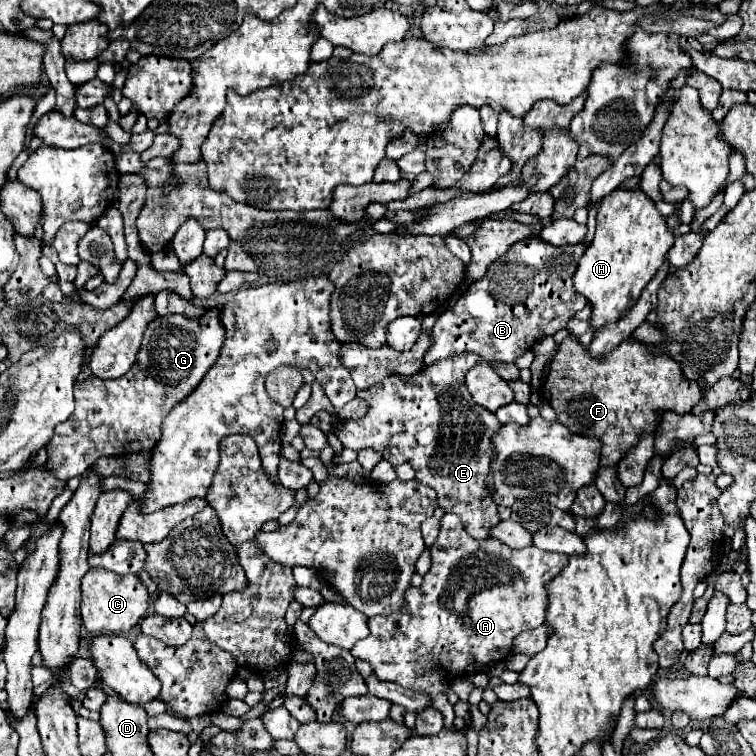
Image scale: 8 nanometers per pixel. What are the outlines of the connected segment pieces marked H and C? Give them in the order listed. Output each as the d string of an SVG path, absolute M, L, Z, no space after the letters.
M614 189L606 199L602 199L596 215L596 235L594 241L588 245L584 255L580 257L576 275L574 275L574 289L584 295L592 305L592 325L600 329L606 323L618 321L640 297L642 289L648 281L656 275L660 265L666 259L674 243L674 233L668 229L664 215L656 209L654 201L642 189Z
M90 569L82 579L82 625L90 633L128 633L148 611L148 591L136 575Z

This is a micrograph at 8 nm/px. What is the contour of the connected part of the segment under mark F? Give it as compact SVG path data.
M568 335L556 351L542 385L542 393L548 405L556 411L558 421L564 423L572 433L598 437L602 441L602 465L616 465L628 453L628 449L638 443L638 437L642 433L654 433L664 411L688 413L702 397L698 383L692 383L690 379L684 379L684 375L680 375L680 363L668 359L668 355L656 353L656 347L650 343L628 337L620 343L620 347L596 359L574 335Z

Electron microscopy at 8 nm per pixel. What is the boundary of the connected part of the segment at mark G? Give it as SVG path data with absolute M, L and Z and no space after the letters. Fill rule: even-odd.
M210 307L200 319L188 319L186 315L158 315L152 323L148 323L142 339L142 347L138 351L138 361L120 379L104 381L96 377L88 377L86 381L78 381L74 387L76 409L68 421L60 423L54 431L54 437L48 443L48 461L44 465L46 471L52 471L56 479L72 479L82 475L96 459L100 457L124 457L124 453L136 453L144 449L152 449L160 441L162 419L170 413L170 409L182 401L182 397L190 395L194 387L202 381L206 371L214 365L220 347L226 339L224 325L220 323L220 309Z

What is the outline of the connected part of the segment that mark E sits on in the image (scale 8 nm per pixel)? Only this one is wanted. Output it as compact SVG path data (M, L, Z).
M464 353L456 357L442 359L438 363L432 363L428 369L422 369L412 377L412 383L402 383L402 377L390 375L382 383L372 385L370 389L358 391L358 397L362 397L368 403L368 413L360 419L346 419L338 421L334 425L334 433L342 441L344 447L362 451L362 449L374 449L382 455L382 459L390 461L392 465L402 465L404 461L410 463L416 471L416 479L428 487L432 487L438 495L438 505L444 511L450 511L460 517L464 523L464 529L474 539L486 539L490 537L490 529L500 521L496 503L490 497L486 475L490 467L490 455L492 455L492 443L490 437L498 433L502 423L496 419L494 413L480 407L468 393L464 385L464 375L480 361L474 353Z

